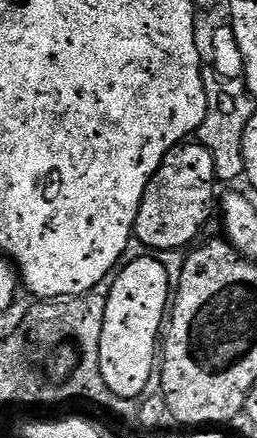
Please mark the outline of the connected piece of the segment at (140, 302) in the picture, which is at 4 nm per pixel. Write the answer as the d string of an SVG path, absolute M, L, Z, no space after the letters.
M153 254L134 260L118 271L115 287L107 299L107 313L104 314L102 330L104 382L108 384L108 389L112 389L112 393L116 393L116 397L138 399L145 396L145 387L156 365L160 336L171 303L172 290L169 287L168 273Z

